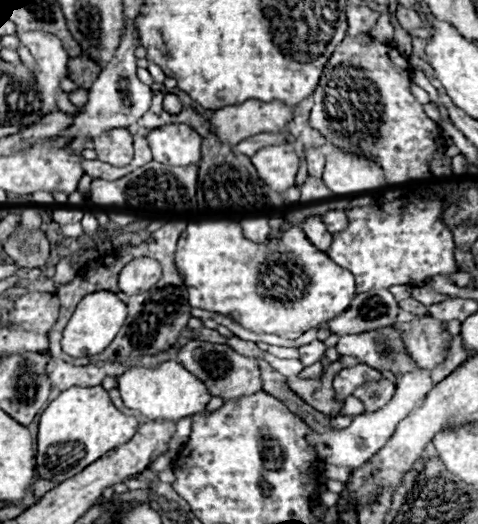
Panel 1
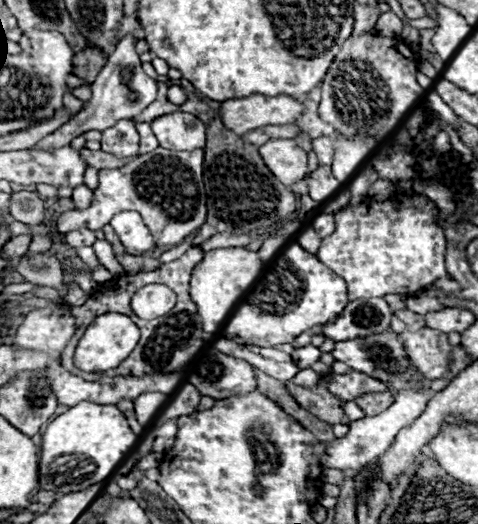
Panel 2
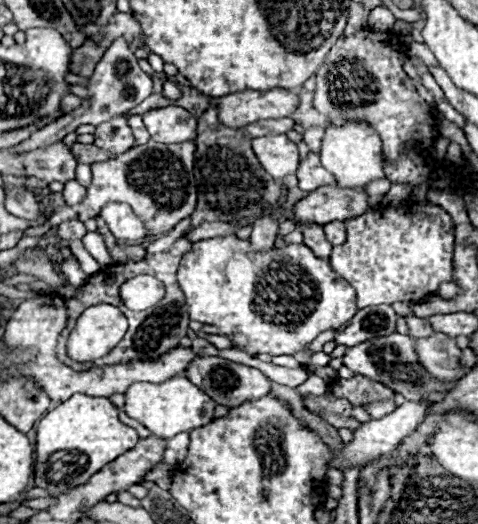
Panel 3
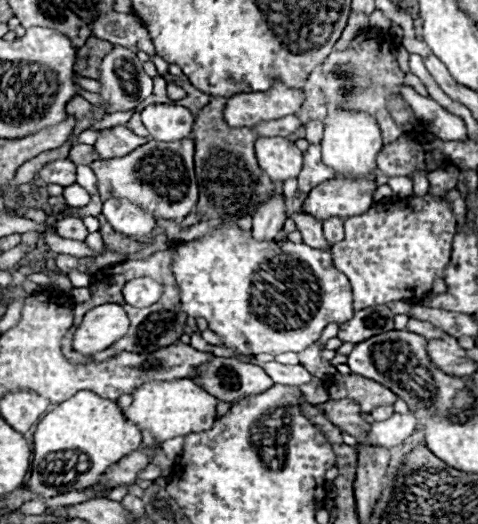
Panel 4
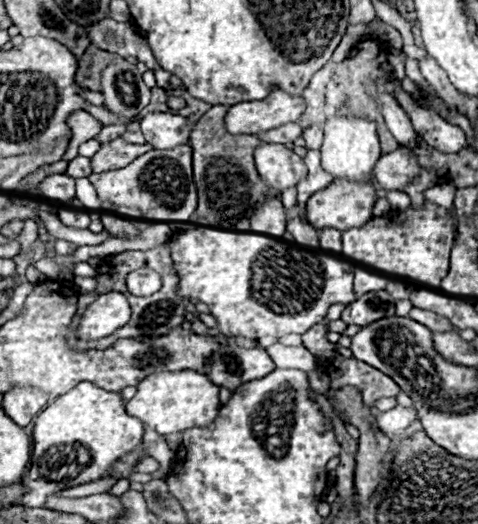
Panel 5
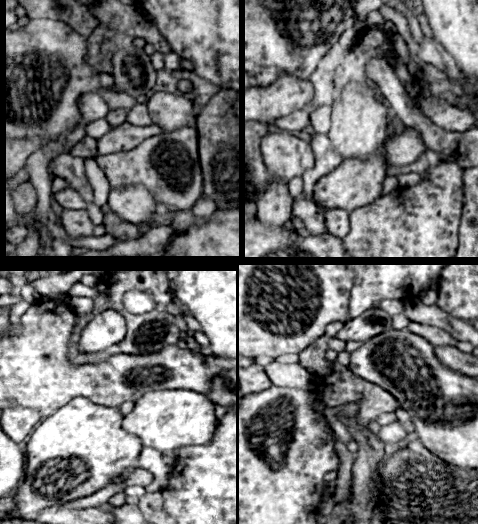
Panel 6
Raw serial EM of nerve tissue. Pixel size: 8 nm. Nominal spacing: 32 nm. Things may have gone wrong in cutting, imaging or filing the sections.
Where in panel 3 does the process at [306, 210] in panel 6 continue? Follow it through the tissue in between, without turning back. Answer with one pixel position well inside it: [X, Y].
[314, 236]

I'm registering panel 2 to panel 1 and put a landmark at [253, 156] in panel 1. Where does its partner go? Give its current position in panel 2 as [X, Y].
[259, 147]

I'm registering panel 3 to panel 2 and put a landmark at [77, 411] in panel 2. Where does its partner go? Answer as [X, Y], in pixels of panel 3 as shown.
[69, 405]

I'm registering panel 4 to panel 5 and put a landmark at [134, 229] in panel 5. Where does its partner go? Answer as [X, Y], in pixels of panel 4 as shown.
[132, 240]

